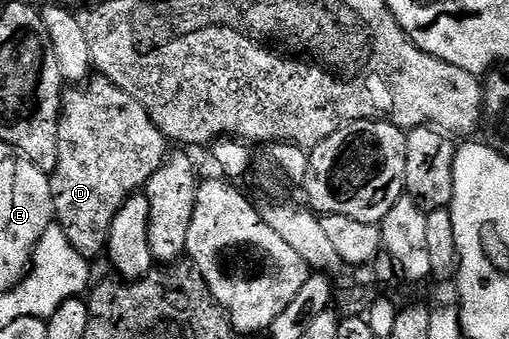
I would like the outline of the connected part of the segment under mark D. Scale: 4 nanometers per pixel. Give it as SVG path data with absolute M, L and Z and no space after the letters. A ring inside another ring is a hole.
M101 75L95 76L93 79L87 80L81 87L74 89L65 94L62 103L62 117L58 121L58 138L60 139L60 159L56 163L53 173L49 174L50 190L54 196L54 215L56 223L64 231L64 235L68 235L68 243L72 243L72 247L76 247L76 251L80 251L80 255L87 259L95 259L94 257L103 256L106 240L110 234L112 227L112 219L116 219L116 211L120 211L120 207L124 207L124 203L129 197L134 196L148 183L148 179L152 179L152 175L156 175L156 171L165 163L168 156L168 138L164 136L158 129L158 125L150 118L148 111L138 102L132 95L128 95L128 91L120 91L120 87L116 87L110 80Z

